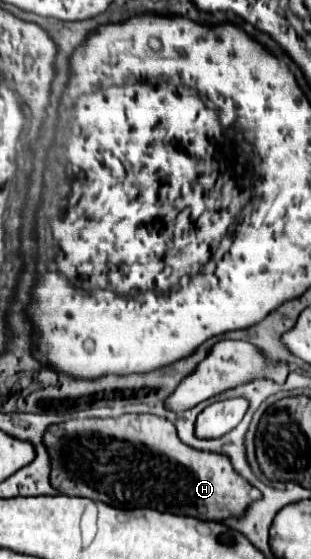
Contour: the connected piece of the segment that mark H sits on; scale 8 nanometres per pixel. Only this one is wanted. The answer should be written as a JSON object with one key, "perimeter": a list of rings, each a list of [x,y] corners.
{"perimeter":[[[122,414],[122,416],[116,416],[116,418],[86,418],[86,420],[70,420],[70,422],[62,422],[62,424],[54,424],[50,426],[46,432],[44,432],[44,446],[48,450],[48,456],[50,456],[50,484],[52,488],[56,488],[60,494],[66,494],[66,496],[84,496],[84,498],[90,498],[90,500],[100,500],[108,506],[114,506],[114,508],[154,508],[158,512],[172,512],[172,514],[180,514],[180,516],[196,516],[196,518],[202,518],[202,520],[216,520],[216,522],[222,522],[222,520],[228,520],[228,518],[242,518],[248,510],[248,506],[256,500],[262,498],[260,490],[254,488],[252,484],[248,484],[232,466],[230,458],[226,454],[216,454],[216,452],[208,452],[208,450],[196,450],[188,444],[184,444],[178,434],[176,434],[176,426],[162,418],[162,416],[154,416],[154,414]]]}

